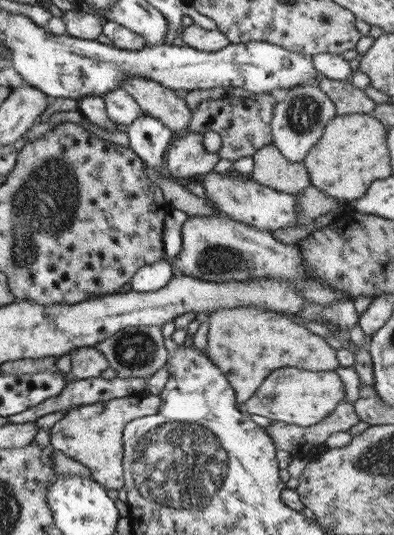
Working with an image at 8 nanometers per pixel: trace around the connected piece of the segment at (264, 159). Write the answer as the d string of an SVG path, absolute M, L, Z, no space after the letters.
M273 142L262 146L252 157L254 160L252 178L263 186L277 192L298 195L311 185L304 162L291 162L281 154Z

